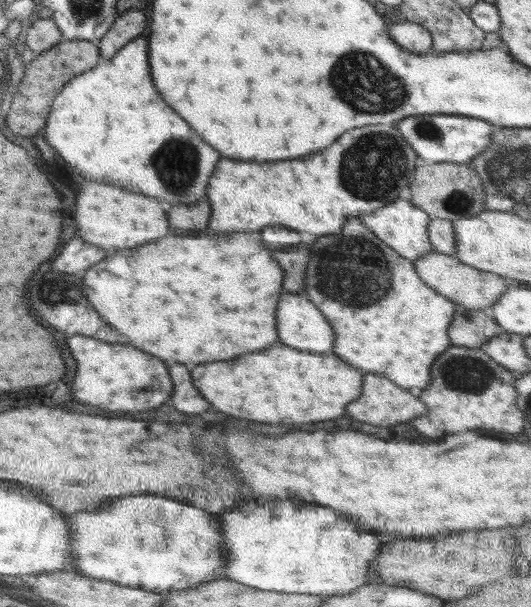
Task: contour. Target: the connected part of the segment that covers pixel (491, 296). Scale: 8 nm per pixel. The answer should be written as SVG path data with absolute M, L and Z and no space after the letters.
M435 251L414 260L413 267L417 275L429 287L433 287L435 291L457 305L471 310L484 309L487 311L512 285L505 277L469 266L455 258L454 255L444 255Z

